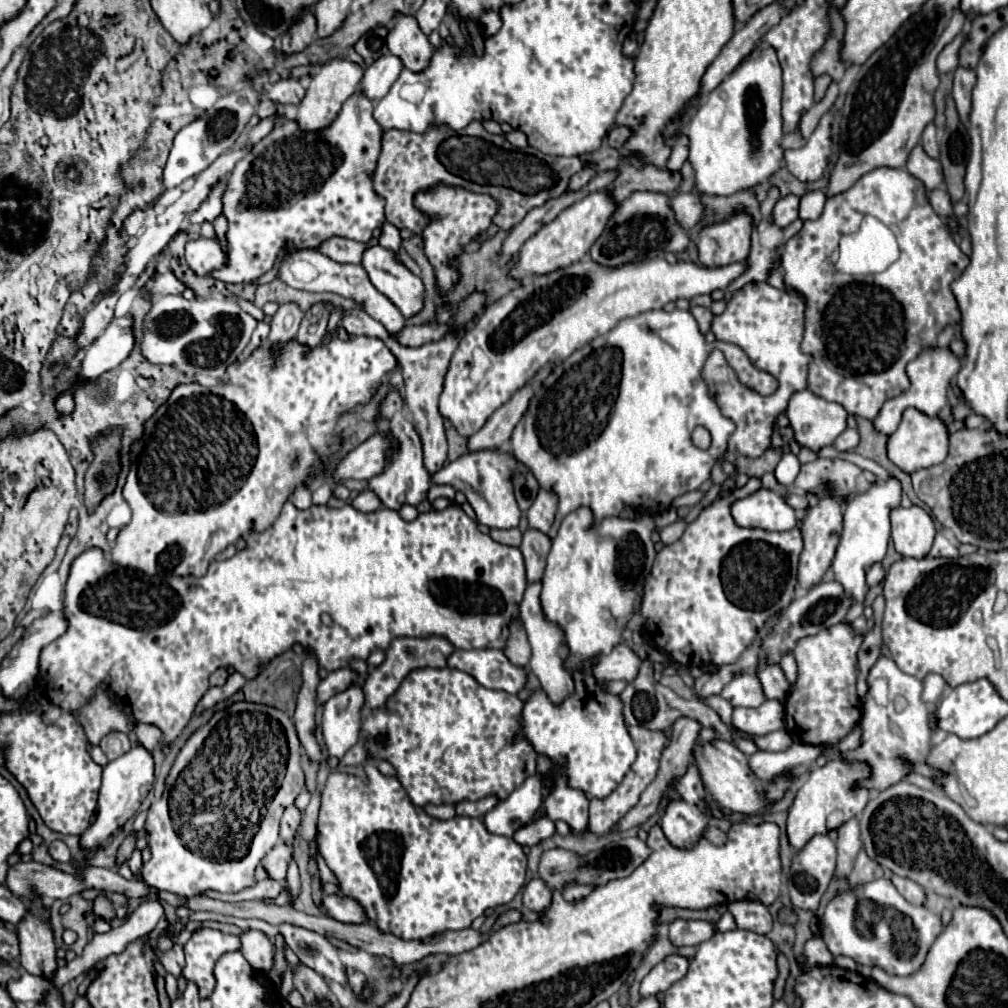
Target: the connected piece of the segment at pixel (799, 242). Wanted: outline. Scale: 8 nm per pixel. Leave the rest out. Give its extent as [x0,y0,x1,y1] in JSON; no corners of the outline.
[778,168,970,420]

